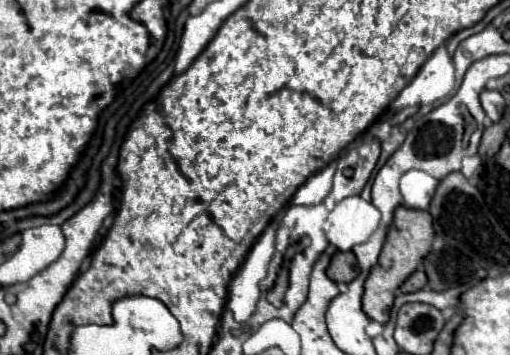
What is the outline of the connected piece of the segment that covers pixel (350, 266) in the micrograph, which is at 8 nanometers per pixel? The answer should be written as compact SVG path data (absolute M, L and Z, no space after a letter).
M337 251L327 269L327 277L331 277L335 283L351 283L357 275L359 275L359 265L355 255L351 251L347 253Z

